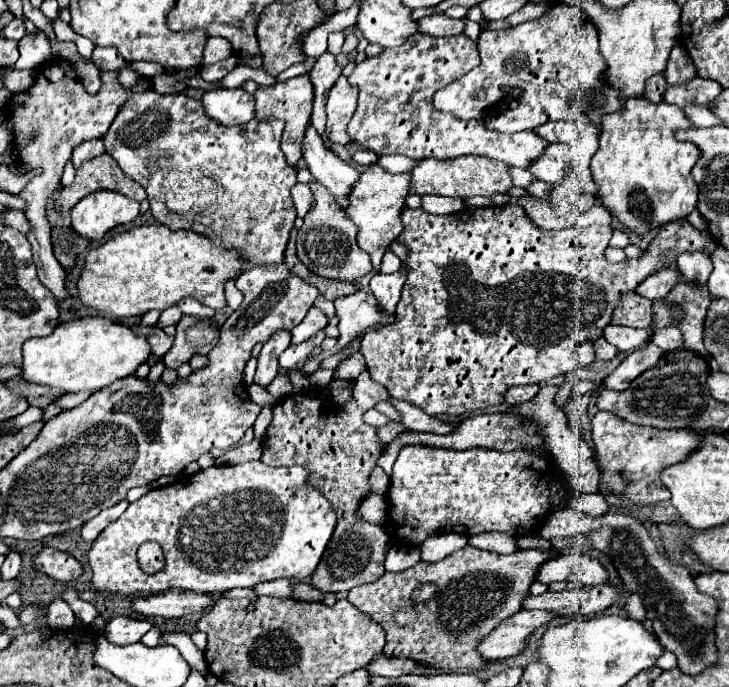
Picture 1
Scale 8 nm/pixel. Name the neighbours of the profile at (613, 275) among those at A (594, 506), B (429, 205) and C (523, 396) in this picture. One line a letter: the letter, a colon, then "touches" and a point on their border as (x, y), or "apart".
A: apart
B: touches (442, 214)
C: touches (518, 385)

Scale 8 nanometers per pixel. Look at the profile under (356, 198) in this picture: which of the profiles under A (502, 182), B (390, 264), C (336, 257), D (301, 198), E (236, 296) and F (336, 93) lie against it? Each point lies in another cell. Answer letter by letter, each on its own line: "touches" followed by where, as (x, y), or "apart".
A: touches (410, 182)
B: touches (382, 259)
C: touches (356, 237)
D: apart
E: apart
F: apart

